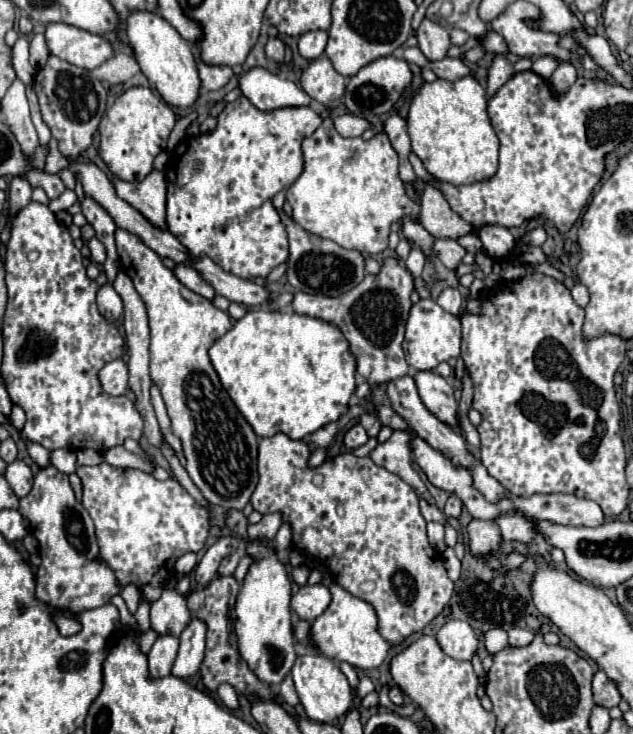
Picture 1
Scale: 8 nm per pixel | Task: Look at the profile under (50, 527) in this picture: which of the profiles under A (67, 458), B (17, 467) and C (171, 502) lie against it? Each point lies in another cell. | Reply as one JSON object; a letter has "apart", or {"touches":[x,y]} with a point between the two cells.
{"A":{"touches":[58,469]},"B":{"touches":[32,486]},"C":{"touches":[98,545]}}

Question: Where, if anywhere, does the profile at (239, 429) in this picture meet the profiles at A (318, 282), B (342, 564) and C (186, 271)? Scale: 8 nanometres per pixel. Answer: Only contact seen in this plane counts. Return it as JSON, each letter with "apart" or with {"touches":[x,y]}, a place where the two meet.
{"A":"apart","B":{"touches":[257,469]},"C":{"touches":[188,287]}}

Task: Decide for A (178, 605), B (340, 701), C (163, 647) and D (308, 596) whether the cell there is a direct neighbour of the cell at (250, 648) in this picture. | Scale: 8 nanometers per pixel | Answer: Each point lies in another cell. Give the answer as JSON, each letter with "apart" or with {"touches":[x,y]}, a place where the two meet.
{"A":"apart","B":{"touches":[293,663]},"C":"apart","D":{"touches":[290,606]}}

